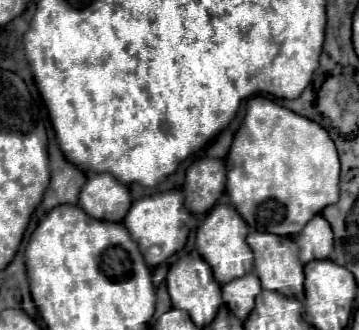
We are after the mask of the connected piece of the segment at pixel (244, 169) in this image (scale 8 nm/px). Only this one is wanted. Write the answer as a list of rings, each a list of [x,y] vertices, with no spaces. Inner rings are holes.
[[[254,97],[248,101],[246,117],[226,157],[226,171],[226,193],[230,197],[230,203],[254,231],[274,235],[296,235],[316,213],[320,213],[326,205],[338,201],[340,161],[330,135],[318,123],[288,111],[286,107],[280,107],[278,103],[266,97]]]

